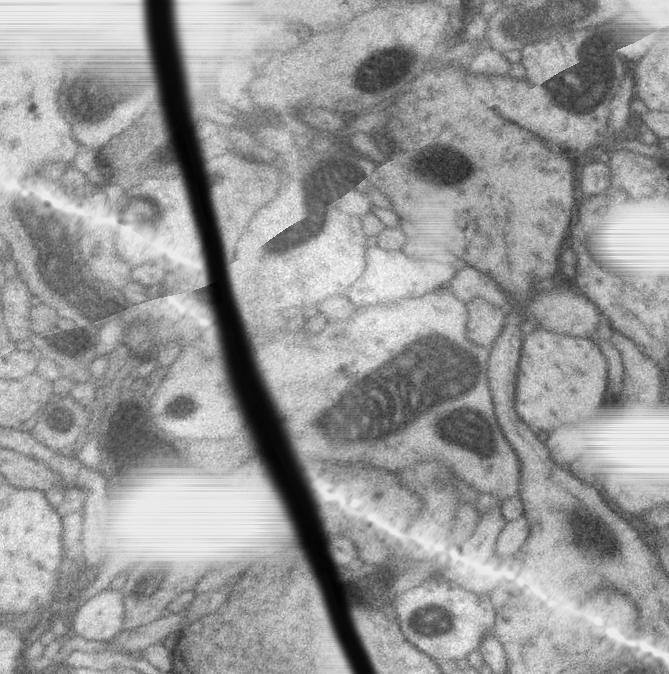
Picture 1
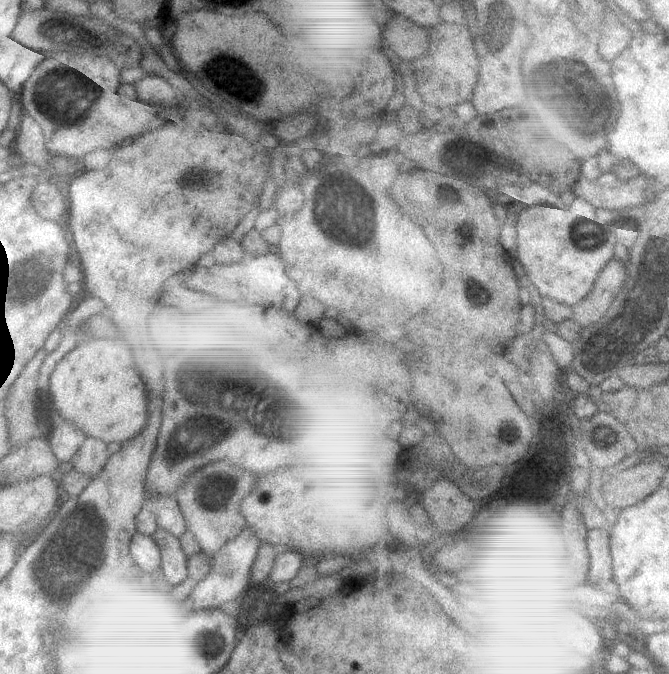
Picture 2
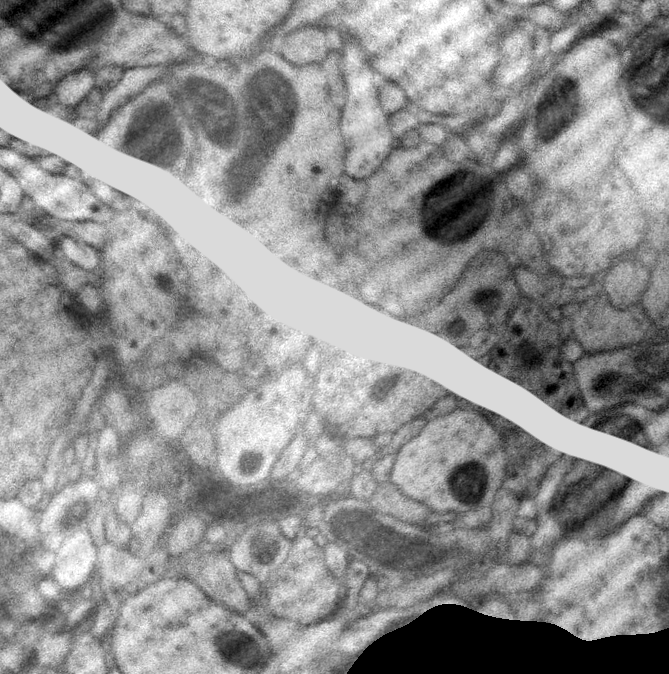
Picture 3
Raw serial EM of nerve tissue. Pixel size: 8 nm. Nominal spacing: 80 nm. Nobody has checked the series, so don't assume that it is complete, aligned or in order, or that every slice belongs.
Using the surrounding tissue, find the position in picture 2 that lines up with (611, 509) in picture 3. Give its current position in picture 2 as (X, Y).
(603, 83)

